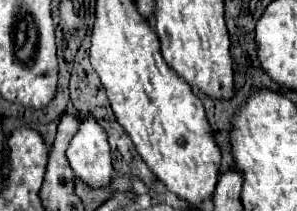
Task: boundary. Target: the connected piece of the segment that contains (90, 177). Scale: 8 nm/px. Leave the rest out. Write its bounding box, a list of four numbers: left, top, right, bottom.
[67,118,113,192]

